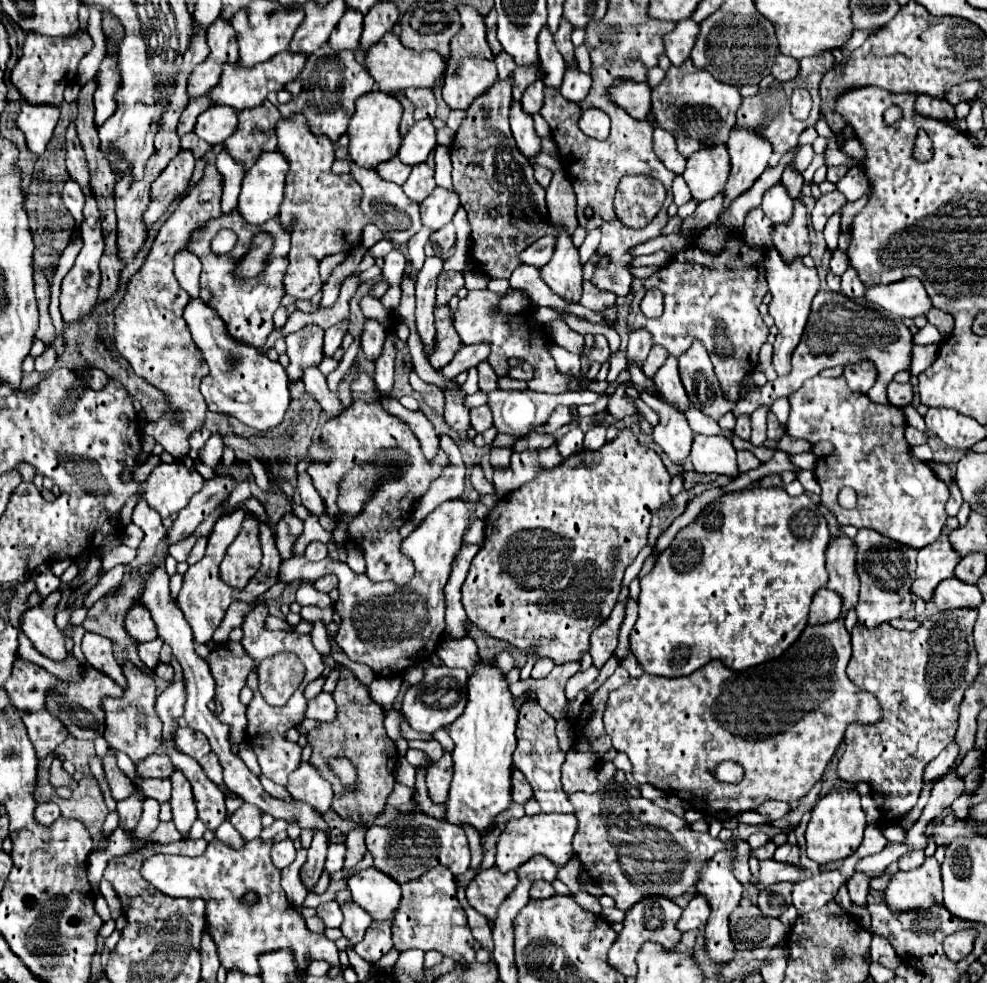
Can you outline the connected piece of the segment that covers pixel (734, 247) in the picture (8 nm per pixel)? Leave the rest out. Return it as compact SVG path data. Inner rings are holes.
M741 234L731 236L719 254L709 254L709 252L701 250L699 246L689 246L689 248L673 254L669 264L661 266L661 270L657 270L651 278L633 278L631 290L633 290L633 300L631 300L629 316L627 316L627 330L629 332L647 330L653 338L653 344L663 346L675 358L685 354L691 348L693 340L703 342L703 346L709 352L711 362L713 362L715 374L721 382L723 394L727 394L729 400L737 400L739 390L741 390L741 380L757 368L759 350L767 342L767 336L769 336L769 328L757 310L763 296L767 294L765 250L759 246L749 246ZM651 288L659 288L663 292L663 298L665 298L663 316L653 318L653 320L645 318L643 312L639 310L639 300Z

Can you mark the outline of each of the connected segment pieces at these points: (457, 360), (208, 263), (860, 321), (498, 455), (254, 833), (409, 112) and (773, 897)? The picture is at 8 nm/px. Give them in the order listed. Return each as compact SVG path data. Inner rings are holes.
M487 344L463 346L463 348L455 354L455 358L453 358L449 364L445 364L443 368L439 368L437 372L439 372L439 376L453 380L453 378L457 378L457 374L461 374L461 372L465 372L465 370L471 370L473 366L477 366L477 364L483 362L483 360L487 360Z
M231 210L229 214L221 214L219 218L209 220L203 228L193 230L191 242L187 244L187 250L197 254L203 262L201 294L199 296L201 296L203 302L207 302L221 316L221 320L227 324L227 332L231 332L231 336L235 336L235 340L243 340L245 344L255 344L255 348L261 348L265 344L267 336L271 334L271 330L273 330L273 312L279 308L281 298L285 296L283 278L285 278L285 270L287 270L289 238L291 238L291 226L285 228L279 222L279 216L275 216L269 222L255 228L255 224L247 224L247 220L243 220L243 216L239 216L237 210ZM221 228L231 228L239 236L239 240L237 240L235 248L229 254L217 256L217 254L211 252L209 242L215 238L215 234ZM261 230L267 230L275 238L275 248L269 254L265 270L257 278L239 280L239 278L233 276L233 266L243 254L247 254L247 250L251 246L251 238Z
M817 294L813 298L809 322L805 326L803 338L791 356L791 372L785 378L775 382L767 382L761 388L753 388L745 394L743 400L737 402L733 414L751 414L755 408L763 404L773 404L779 396L793 394L807 378L817 376L823 368L831 368L837 364L849 364L861 358L871 358L879 370L881 388L889 384L895 372L907 370L911 364L911 332L897 316L883 316L879 310L861 306L845 296L837 294Z
M491 448L491 466L493 468L507 468L511 458L511 448Z
M243 802L243 806L239 810L235 810L229 820L241 832L241 836L245 840L253 840L253 838L259 838L259 834L263 830L263 826L261 826L261 814L263 812L259 812L259 808Z
M397 96L399 98L399 102L403 104L403 108L405 108L405 112L403 112L403 118L401 118L401 136L403 134L407 134L407 130L413 126L413 104L405 98L405 96Z
M777 882L759 890L757 906L765 916L779 918L783 910L791 904L791 882Z

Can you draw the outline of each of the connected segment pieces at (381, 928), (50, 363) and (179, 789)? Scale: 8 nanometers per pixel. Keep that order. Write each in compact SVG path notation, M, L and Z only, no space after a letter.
M393 916L389 920L383 920L383 922L371 922L363 940L357 942L353 946L353 950L361 958L365 958L369 964L375 964L381 956L385 956L393 948L391 924L393 924Z
M47 344L43 354L35 358L35 370L41 374L47 374L49 370L55 368L55 362L57 362L57 352L55 352L53 344Z
M175 770L171 774L171 782L173 782L173 796L169 802L173 808L173 824L183 834L183 838L187 838L187 832L197 818L191 784L187 782L187 778L183 776L181 770Z

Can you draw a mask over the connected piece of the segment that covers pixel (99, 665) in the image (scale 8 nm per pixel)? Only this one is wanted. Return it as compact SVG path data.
M85 632L81 648L83 648L83 654L85 654L89 666L105 672L119 686L123 686L123 672L121 672L121 666L115 660L113 642L109 638L95 634L95 632Z

